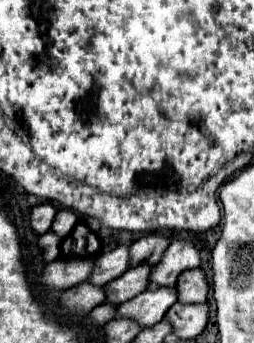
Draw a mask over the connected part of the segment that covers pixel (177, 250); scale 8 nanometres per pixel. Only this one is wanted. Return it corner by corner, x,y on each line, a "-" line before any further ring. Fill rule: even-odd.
176,238
164,252
162,262
152,268
150,282
154,286
176,286
178,274
182,274
182,270
198,268
200,264
202,264
202,258
194,242

